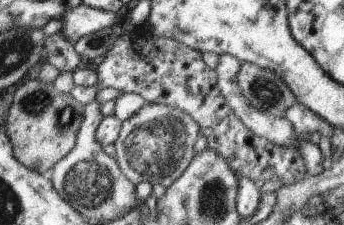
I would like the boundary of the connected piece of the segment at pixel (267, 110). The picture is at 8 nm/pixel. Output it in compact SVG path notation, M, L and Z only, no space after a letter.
M240 63L235 83L247 103L261 113L283 118L283 113L297 104L293 93L277 75L255 64Z

